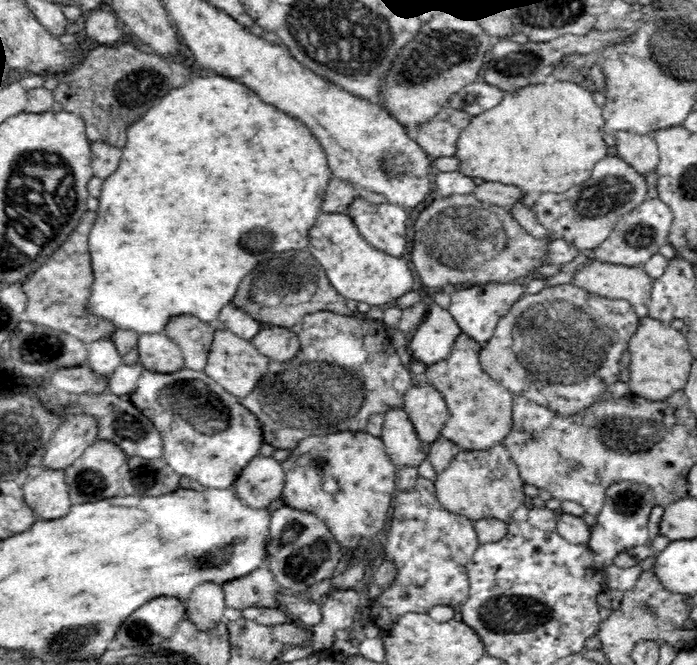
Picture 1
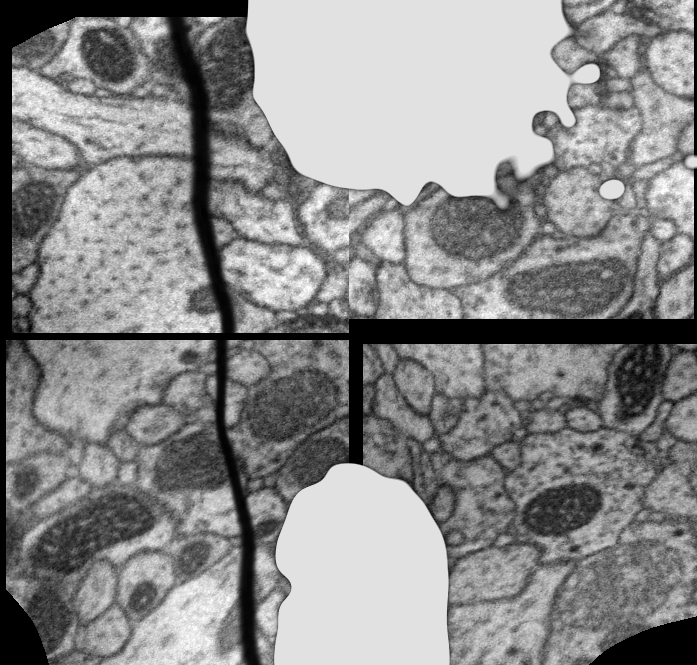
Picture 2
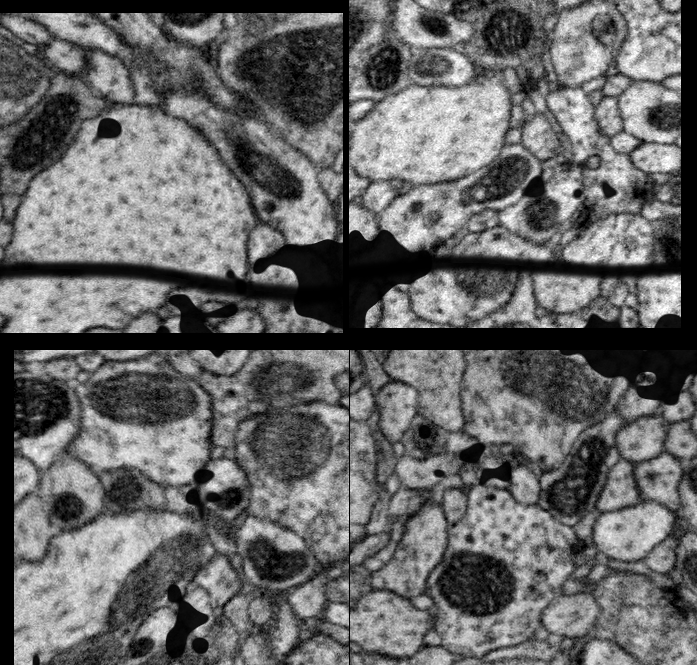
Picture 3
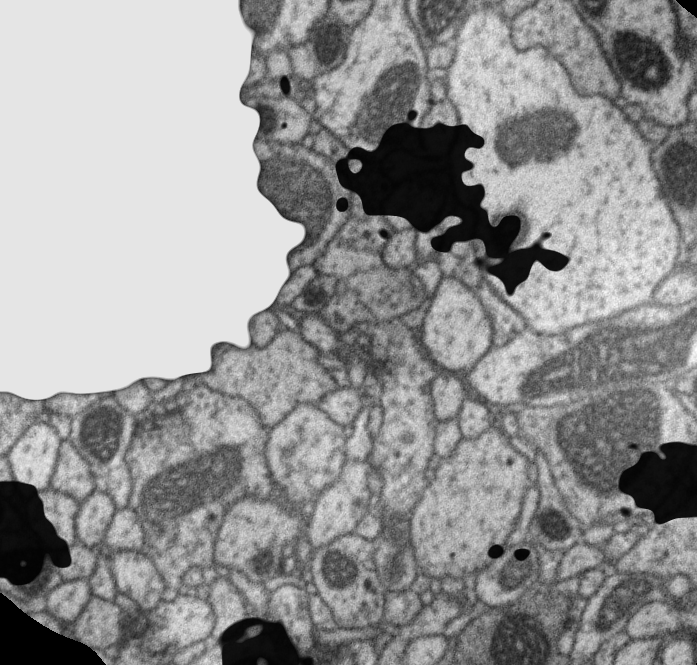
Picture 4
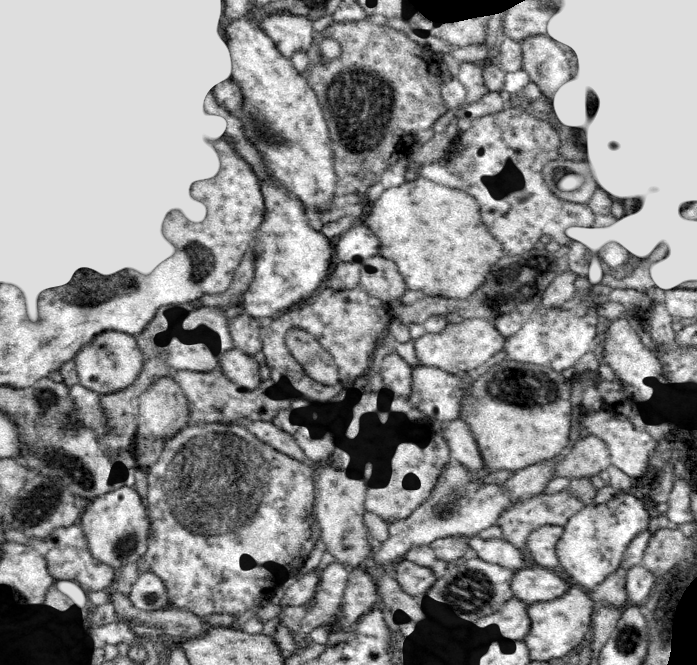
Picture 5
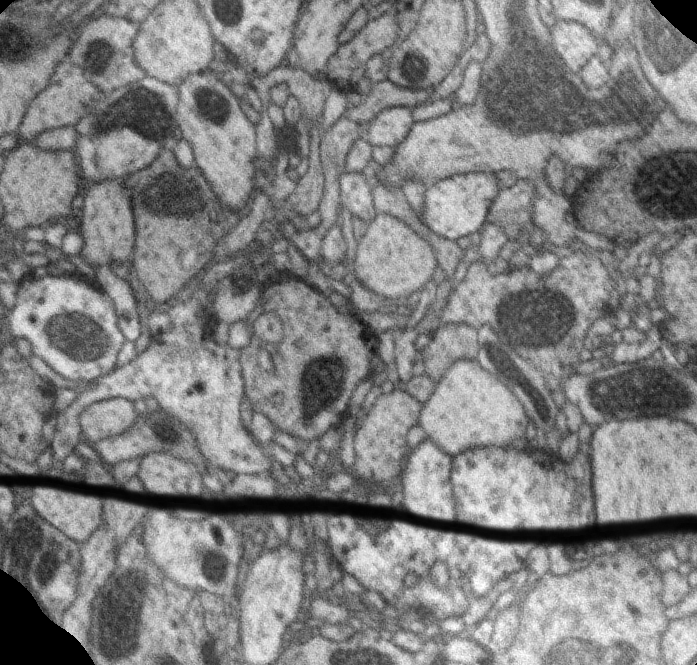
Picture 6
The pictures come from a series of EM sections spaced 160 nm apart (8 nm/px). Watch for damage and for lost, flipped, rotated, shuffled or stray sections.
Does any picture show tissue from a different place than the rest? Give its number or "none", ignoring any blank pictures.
6

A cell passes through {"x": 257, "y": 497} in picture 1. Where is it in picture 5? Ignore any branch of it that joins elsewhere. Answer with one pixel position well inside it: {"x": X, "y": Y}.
{"x": 117, "y": 527}

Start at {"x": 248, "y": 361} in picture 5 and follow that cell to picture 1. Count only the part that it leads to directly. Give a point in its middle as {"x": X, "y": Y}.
{"x": 279, "y": 344}

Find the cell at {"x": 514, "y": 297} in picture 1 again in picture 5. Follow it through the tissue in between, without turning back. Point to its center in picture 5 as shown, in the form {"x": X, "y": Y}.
{"x": 396, "y": 373}

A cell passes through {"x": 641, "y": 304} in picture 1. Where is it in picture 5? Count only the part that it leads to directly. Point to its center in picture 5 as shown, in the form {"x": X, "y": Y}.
{"x": 462, "y": 346}

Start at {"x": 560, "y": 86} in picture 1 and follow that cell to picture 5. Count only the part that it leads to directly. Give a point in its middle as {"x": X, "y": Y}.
{"x": 433, "y": 232}

